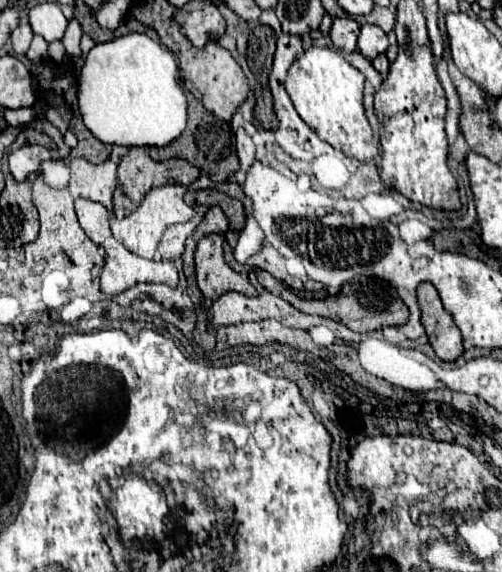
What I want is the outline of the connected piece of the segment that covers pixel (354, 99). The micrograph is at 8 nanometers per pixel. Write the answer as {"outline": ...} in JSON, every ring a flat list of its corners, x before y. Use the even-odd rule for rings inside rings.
{"outline":[[310,47,292,63,286,77,286,91,298,115,310,129,316,131,318,137,328,141,332,147,340,147,348,157,370,161,376,157,378,147,372,127,364,115,362,89,364,75,342,57,342,51,330,47]]}

